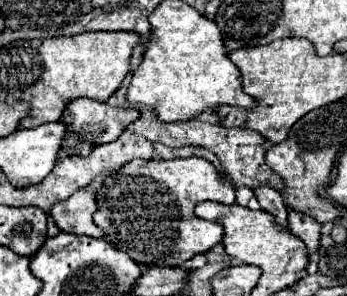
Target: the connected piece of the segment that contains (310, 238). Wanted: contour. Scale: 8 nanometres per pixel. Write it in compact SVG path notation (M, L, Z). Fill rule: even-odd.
M289 210L289 230L297 238L301 238L309 250L309 254L315 254L321 240L321 224L315 222L311 216L299 214Z

